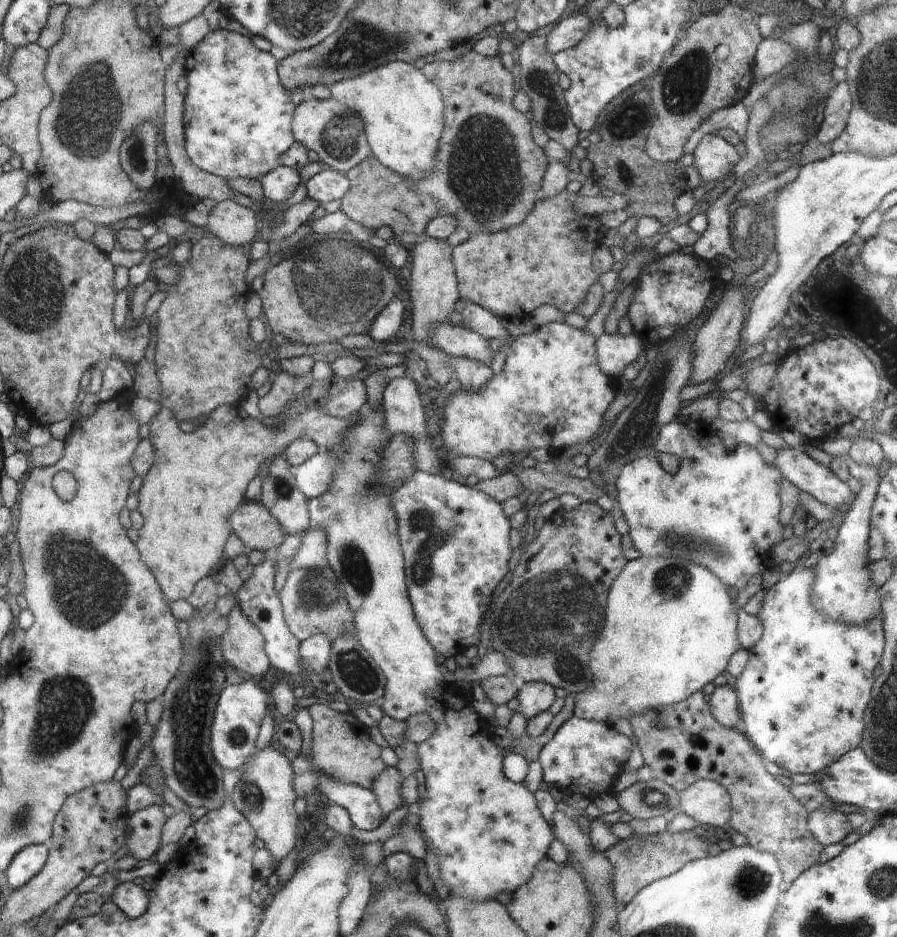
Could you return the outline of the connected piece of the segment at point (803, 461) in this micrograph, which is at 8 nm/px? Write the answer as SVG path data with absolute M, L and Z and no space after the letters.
M800 448L777 450L775 463L793 486L830 509L846 510L845 505L855 500L856 494L843 480L834 476L830 468L808 457Z

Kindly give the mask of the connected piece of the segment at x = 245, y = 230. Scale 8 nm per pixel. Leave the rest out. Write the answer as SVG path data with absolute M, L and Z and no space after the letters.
M220 201L212 209L207 226L216 238L233 247L246 246L256 236L256 216L236 201Z

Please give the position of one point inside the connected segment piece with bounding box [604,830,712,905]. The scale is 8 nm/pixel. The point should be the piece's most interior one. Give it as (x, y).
(637, 861)

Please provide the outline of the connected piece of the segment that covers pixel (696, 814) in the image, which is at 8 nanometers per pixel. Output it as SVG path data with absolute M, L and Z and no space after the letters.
M700 779L679 794L679 806L682 812L693 818L698 825L713 826L713 832L716 832L716 826L720 826L720 833L722 833L722 826L730 820L732 814L730 793L723 785L716 781Z

